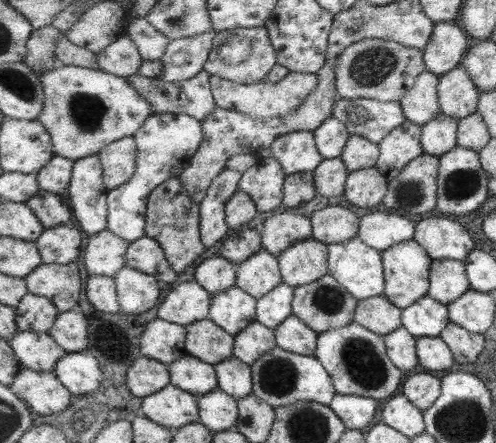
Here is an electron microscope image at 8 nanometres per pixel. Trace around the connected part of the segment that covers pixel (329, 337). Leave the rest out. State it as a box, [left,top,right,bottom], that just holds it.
[314,321,405,399]

